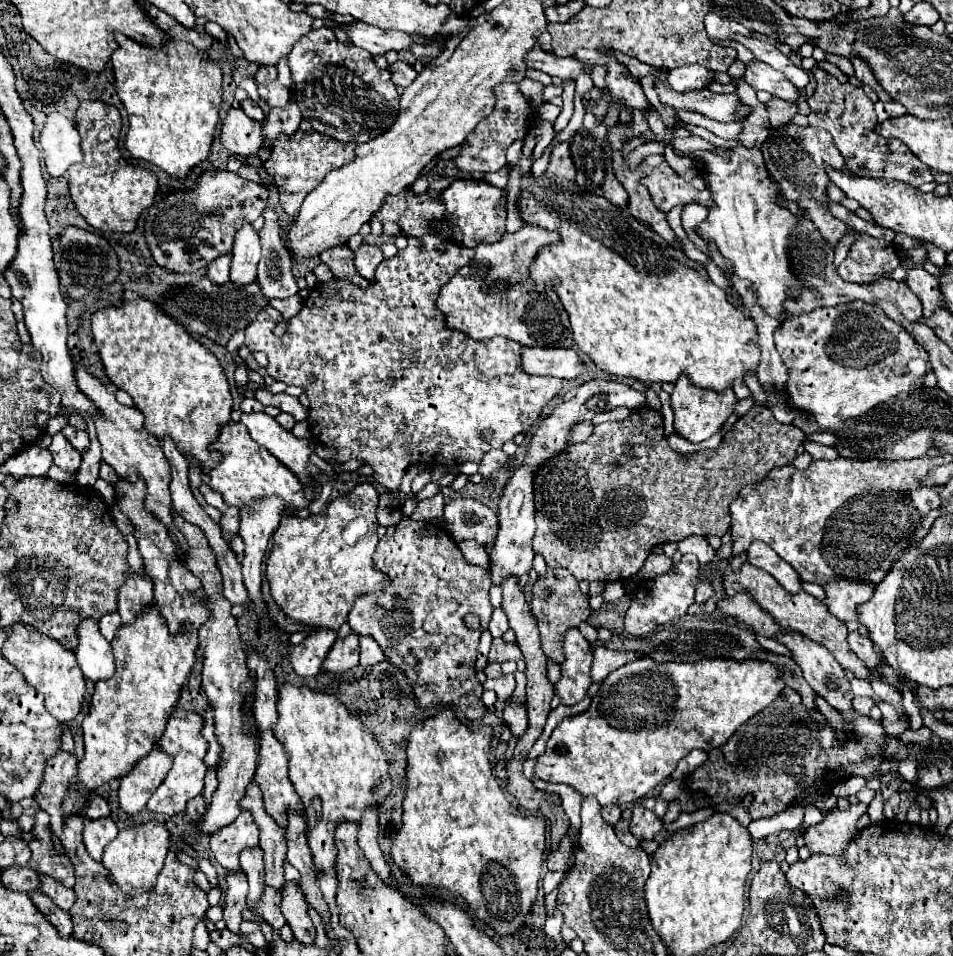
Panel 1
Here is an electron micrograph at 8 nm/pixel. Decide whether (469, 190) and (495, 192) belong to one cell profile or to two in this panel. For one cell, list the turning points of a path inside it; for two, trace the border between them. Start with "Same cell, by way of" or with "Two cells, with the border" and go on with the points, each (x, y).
Same cell, by way of (482, 190)

